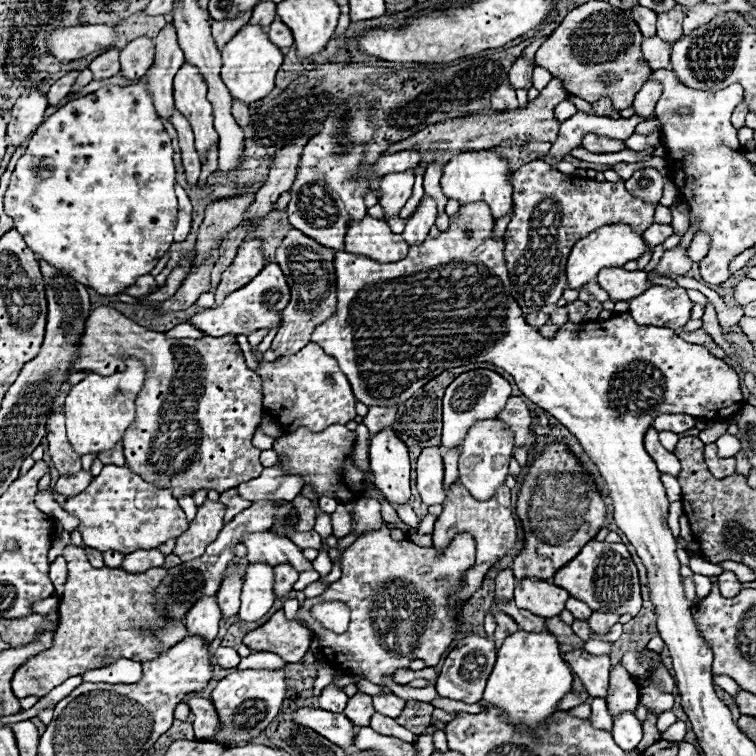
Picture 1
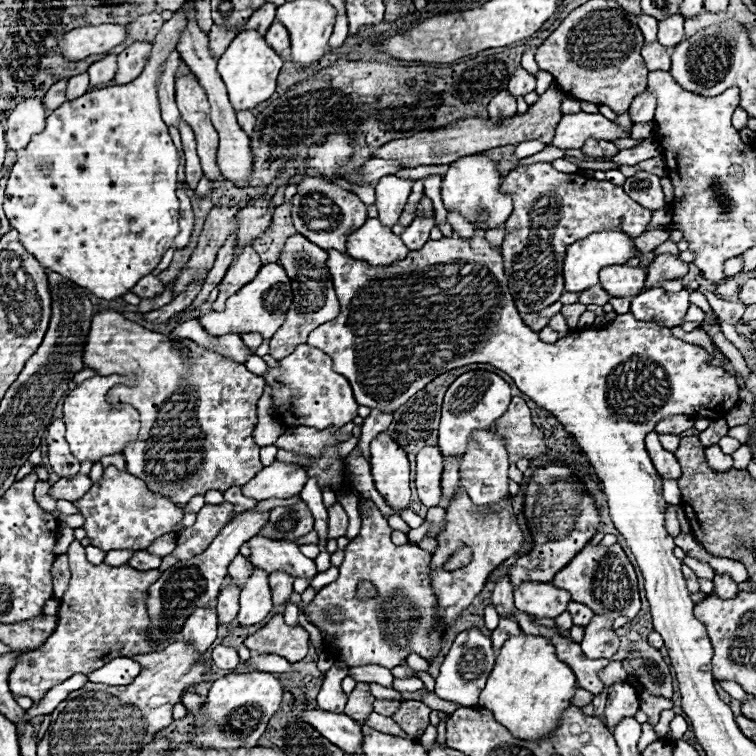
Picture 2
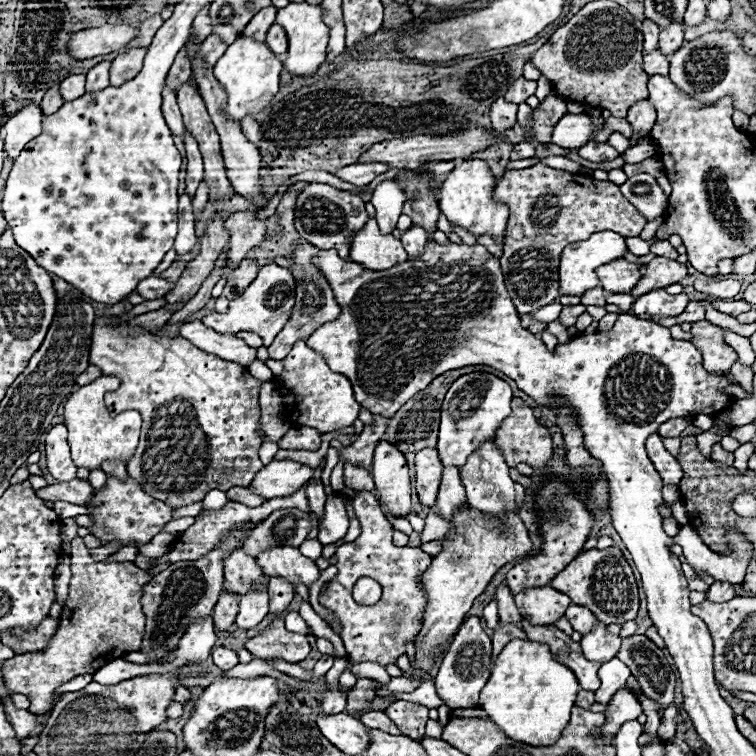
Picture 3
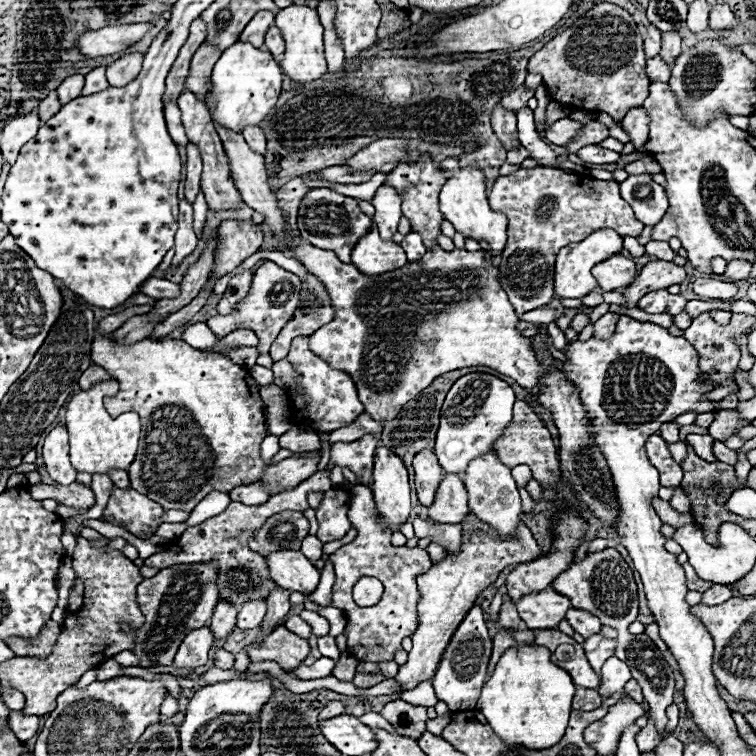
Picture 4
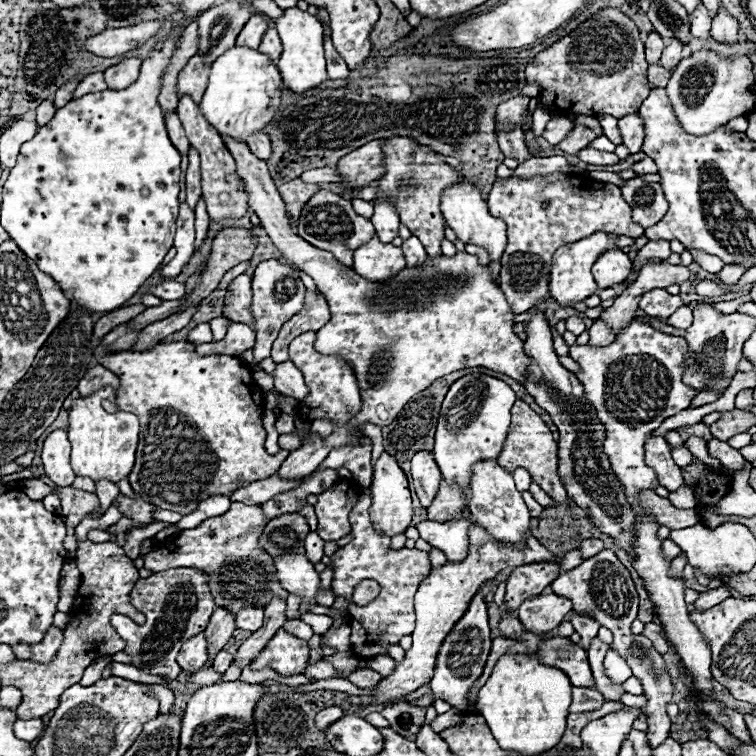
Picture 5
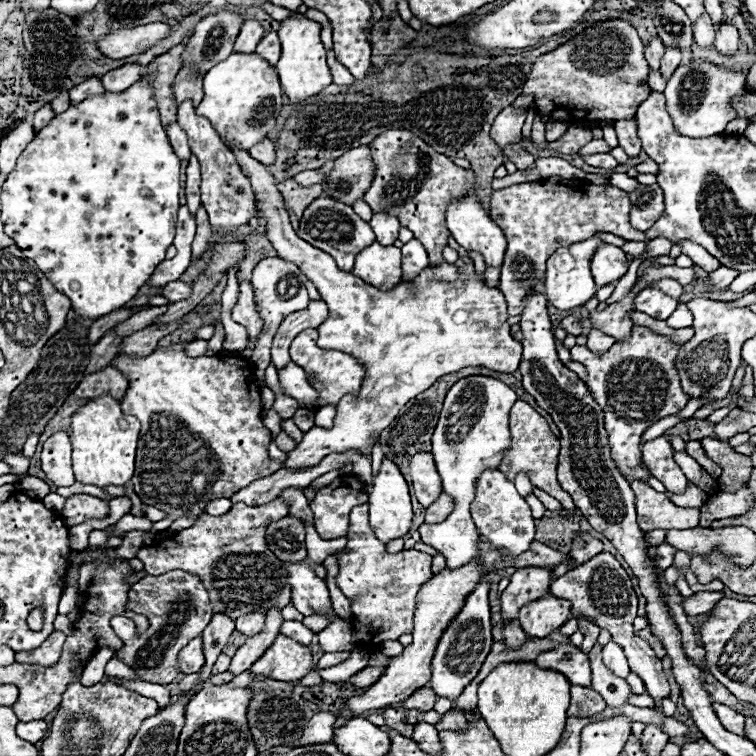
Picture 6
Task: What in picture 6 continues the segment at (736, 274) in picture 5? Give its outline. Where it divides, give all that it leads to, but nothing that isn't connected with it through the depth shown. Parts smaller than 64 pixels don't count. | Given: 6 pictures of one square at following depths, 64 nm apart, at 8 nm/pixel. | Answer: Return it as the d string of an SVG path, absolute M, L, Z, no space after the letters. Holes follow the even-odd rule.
M720 266L716 272L712 272L712 274L710 274L708 284L710 284L710 286L714 286L714 288L718 288L718 290L724 290L726 286L730 286L730 282L732 282L738 274L740 274L740 272L738 272L738 270L734 270L734 268Z

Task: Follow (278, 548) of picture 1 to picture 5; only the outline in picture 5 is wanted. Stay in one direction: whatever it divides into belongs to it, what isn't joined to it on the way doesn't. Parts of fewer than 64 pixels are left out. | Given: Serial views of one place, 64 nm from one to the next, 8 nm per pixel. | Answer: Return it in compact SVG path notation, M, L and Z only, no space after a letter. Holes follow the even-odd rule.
M282 554L274 556L274 566L280 586L292 594L298 594L302 598L300 612L308 612L306 606L316 604L314 596L320 584L314 564L304 554Z

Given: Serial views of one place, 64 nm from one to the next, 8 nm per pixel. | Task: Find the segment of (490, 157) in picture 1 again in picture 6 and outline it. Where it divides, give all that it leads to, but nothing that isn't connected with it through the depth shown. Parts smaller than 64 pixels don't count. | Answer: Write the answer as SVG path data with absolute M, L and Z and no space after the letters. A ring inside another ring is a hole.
M464 196L450 202L446 222L460 246L480 252L486 260L486 266L500 266L506 252L504 232L488 216L476 196Z

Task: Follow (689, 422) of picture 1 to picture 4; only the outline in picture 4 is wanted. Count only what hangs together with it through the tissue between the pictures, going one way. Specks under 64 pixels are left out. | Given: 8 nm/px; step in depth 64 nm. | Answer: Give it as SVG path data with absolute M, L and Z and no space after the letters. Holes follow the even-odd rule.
M668 422L668 424L660 426L660 436L662 436L666 442L678 442L678 440L680 440L680 438L678 438L678 430L680 430L678 424Z

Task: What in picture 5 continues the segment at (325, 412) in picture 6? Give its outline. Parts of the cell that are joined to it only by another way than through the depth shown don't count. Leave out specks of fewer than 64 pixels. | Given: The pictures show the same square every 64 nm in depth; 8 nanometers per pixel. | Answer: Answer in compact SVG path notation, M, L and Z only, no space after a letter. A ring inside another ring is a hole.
M320 418L312 422L311 431L319 433L322 438L329 436L335 429L335 426L328 418Z

